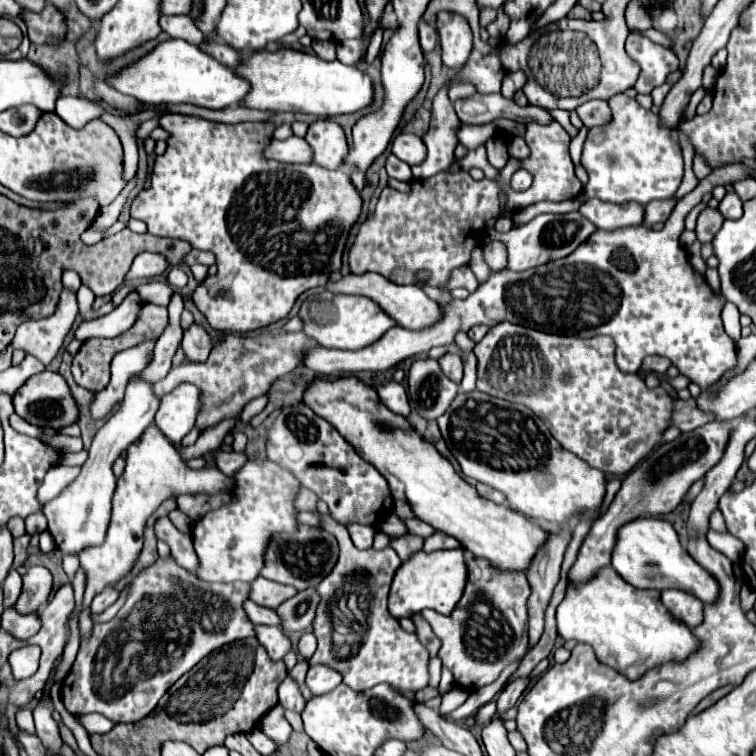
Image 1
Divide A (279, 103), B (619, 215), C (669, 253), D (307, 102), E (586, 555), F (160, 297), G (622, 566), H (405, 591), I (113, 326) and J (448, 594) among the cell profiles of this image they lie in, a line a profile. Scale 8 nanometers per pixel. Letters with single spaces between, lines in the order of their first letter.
A D
B
C
E
F
G
H J
I

